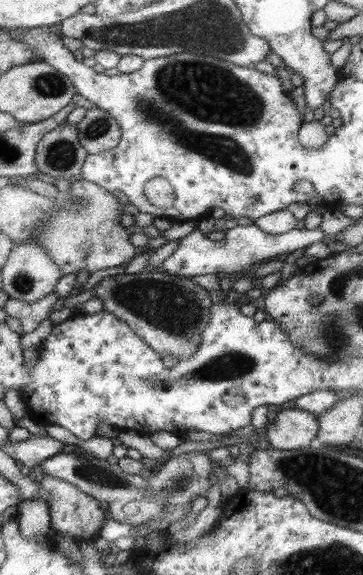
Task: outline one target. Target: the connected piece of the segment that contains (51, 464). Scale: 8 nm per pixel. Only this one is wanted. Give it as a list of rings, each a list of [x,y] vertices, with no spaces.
[[[69,449],[48,457],[39,462],[43,476],[48,475],[59,481],[70,483],[85,495],[90,495],[98,502],[108,503],[106,513],[117,523],[128,523],[131,526],[142,524],[149,520],[165,518],[168,525],[179,521],[183,529],[192,525],[195,515],[189,512],[190,501],[196,496],[204,496],[209,488],[209,462],[216,460],[215,454],[204,456],[192,451],[169,458],[160,466],[158,472],[149,474],[147,478],[141,475],[129,475],[120,469],[118,464],[109,464],[106,460],[98,460],[92,455],[79,459]]]

